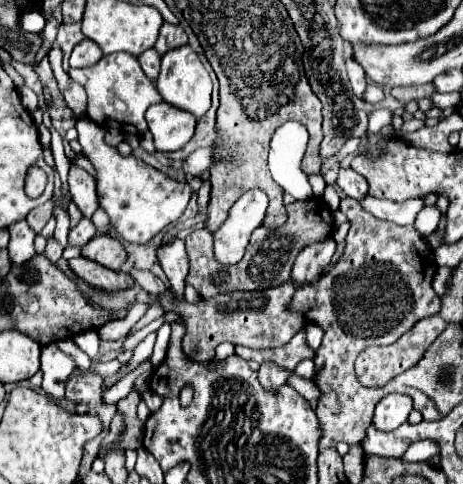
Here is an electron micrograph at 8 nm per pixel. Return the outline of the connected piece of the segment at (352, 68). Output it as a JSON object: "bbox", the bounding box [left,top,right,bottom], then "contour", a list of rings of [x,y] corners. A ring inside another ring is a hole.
{"bbox":[346,55,366,97],"contour":[[[346,55],[346,71],[350,77],[350,85],[356,97],[362,97],[364,89],[366,89],[366,73],[362,69],[362,65],[358,61],[354,61],[352,55]]]}

